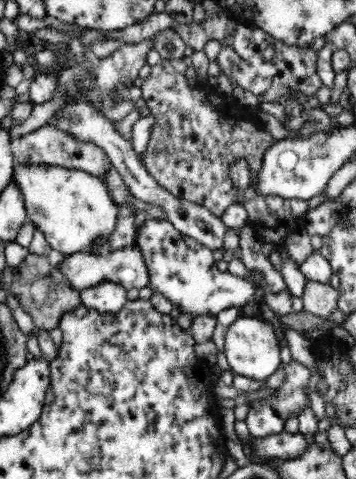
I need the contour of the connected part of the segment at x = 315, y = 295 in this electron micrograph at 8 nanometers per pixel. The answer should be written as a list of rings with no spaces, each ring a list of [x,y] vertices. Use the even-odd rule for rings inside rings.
[[[307,280],[301,297],[304,311],[309,311],[313,315],[327,317],[334,309],[338,308],[337,290],[329,282]]]

